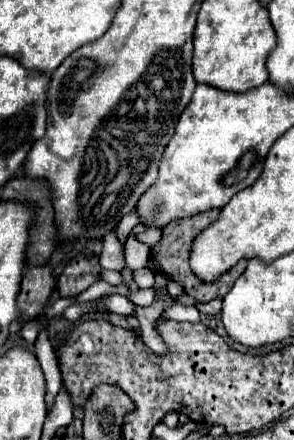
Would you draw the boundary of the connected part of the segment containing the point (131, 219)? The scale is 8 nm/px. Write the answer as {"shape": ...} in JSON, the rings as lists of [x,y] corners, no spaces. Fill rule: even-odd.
{"shape":[[[132,210],[130,214],[126,214],[122,220],[120,220],[120,224],[118,224],[118,238],[120,238],[120,242],[126,242],[126,238],[128,238],[128,234],[132,232],[132,228],[136,226],[140,222],[140,216],[138,216],[138,212],[136,210]]]}

